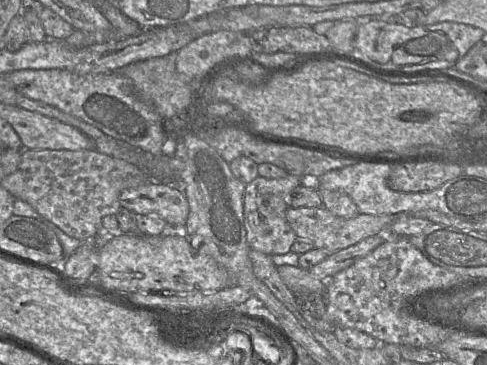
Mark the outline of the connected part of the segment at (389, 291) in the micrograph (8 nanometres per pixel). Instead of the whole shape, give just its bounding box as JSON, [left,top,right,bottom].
[317,237,470,349]

